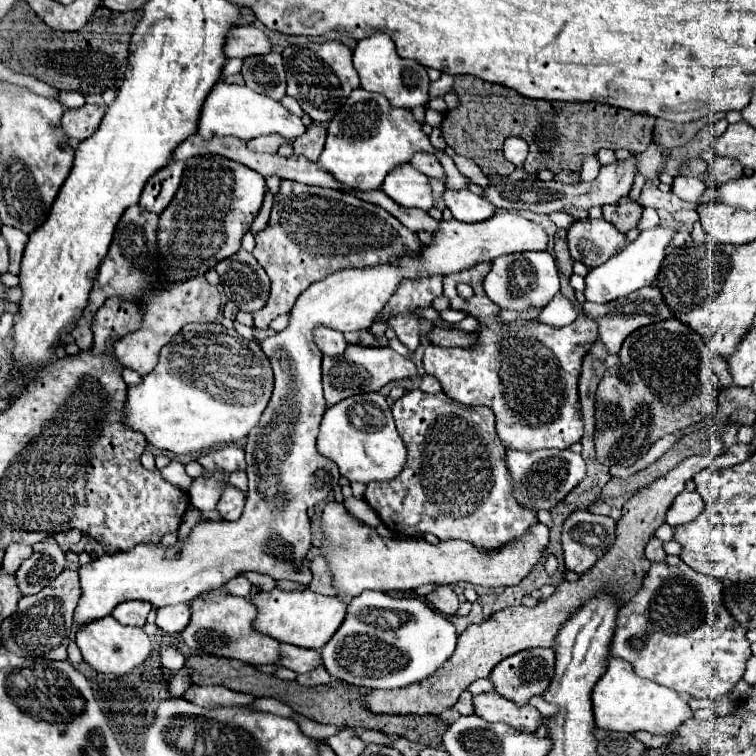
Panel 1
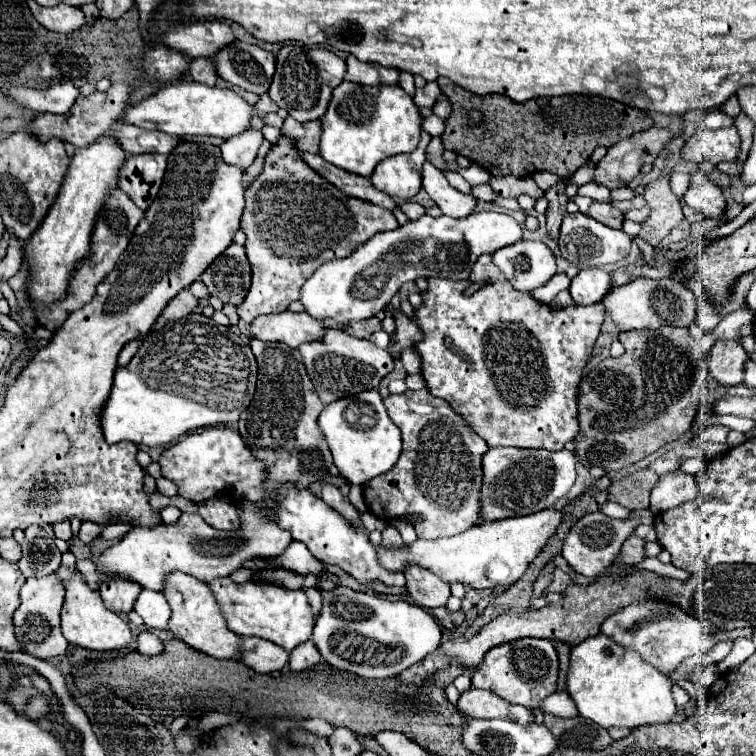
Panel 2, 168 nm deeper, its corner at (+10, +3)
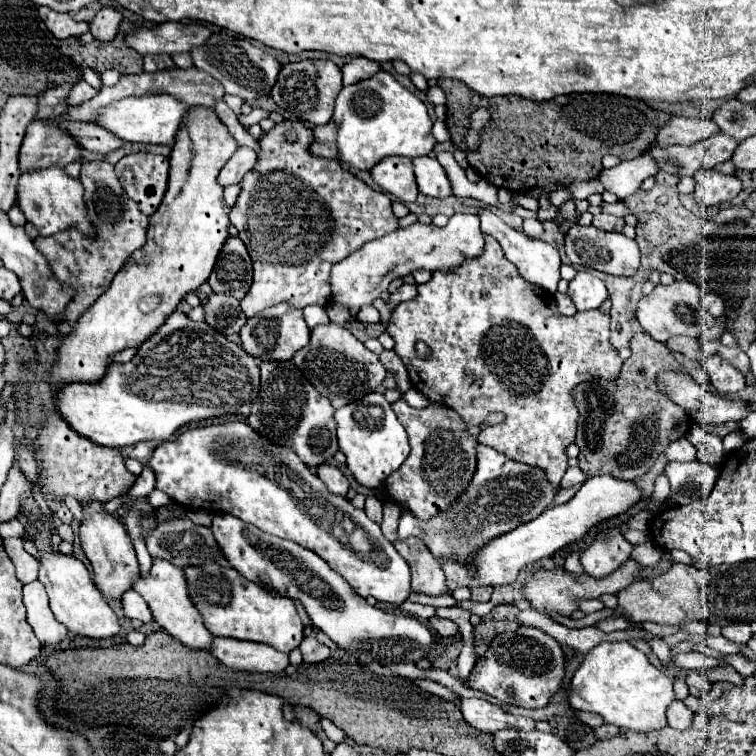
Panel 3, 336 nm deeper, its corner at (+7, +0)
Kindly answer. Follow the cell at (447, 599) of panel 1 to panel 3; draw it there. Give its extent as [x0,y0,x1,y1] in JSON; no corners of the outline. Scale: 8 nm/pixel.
[393,537,449,597]

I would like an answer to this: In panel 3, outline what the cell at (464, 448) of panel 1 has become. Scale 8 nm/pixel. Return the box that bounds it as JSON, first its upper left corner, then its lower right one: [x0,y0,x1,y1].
[385,399,477,521]

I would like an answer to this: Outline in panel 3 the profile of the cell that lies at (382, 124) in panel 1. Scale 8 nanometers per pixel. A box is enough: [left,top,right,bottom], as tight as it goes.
[331,71,435,169]

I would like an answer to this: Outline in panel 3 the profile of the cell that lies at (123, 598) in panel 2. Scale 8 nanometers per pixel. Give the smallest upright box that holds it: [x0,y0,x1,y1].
[79,503,141,601]

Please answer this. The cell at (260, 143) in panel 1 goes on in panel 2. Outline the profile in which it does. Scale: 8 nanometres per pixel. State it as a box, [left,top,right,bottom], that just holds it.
[220,130,264,170]

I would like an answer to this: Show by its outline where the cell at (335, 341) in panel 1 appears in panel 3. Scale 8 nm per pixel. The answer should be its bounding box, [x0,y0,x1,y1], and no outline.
[239,303,311,361]

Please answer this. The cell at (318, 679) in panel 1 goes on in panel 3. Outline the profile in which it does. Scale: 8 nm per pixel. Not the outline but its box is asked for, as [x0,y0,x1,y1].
[299,637,331,663]

